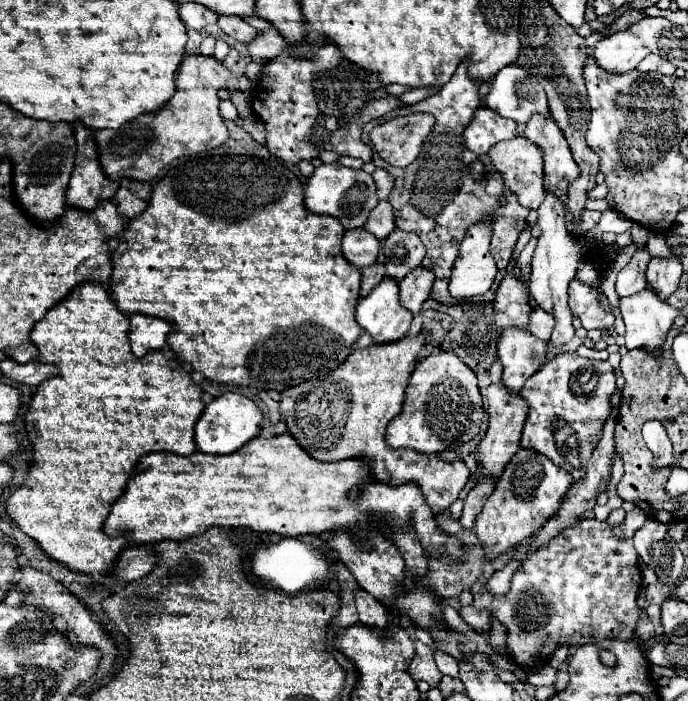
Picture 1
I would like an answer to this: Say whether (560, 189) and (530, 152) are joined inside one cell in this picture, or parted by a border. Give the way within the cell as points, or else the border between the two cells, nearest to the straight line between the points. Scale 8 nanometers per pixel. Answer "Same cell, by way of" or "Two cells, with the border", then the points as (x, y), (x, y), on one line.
Two cells, with the border (520, 133), (523, 136), (526, 136), (529, 140), (531, 140), (531, 142), (535, 142), (535, 144), (538, 144), (539, 148), (543, 149), (544, 189)

